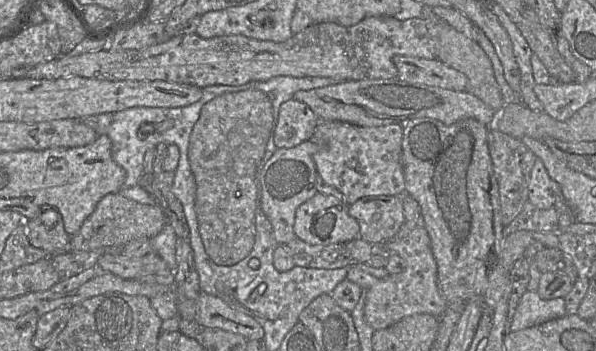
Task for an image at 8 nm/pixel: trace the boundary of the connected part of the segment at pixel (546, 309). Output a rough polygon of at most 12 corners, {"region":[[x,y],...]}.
{"region":[[527,290],[510,325],[518,331],[567,315],[564,298]]}

